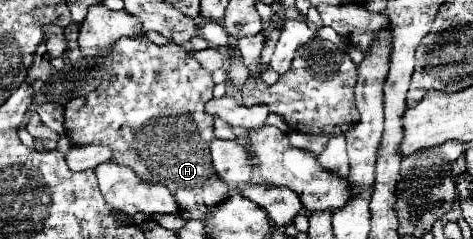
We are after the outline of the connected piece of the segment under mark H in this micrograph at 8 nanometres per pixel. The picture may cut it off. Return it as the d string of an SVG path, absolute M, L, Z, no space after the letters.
M146 36L120 38L112 54L104 60L108 72L116 74L116 80L104 80L100 86L80 98L72 98L64 106L64 128L74 146L100 144L112 150L112 162L132 168L146 184L166 186L178 202L178 214L182 218L204 220L208 206L214 206L228 194L228 186L216 180L212 160L208 158L208 142L214 138L214 116L204 112L204 104L212 98L212 74L206 72L194 58L190 58L182 46L164 44L156 46Z

